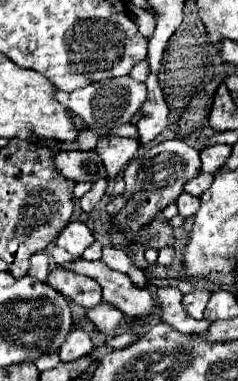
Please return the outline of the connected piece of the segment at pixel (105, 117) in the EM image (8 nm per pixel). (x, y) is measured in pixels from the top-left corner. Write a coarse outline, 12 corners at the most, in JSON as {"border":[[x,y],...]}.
{"border":[[131,76],[55,98],[89,128],[127,124],[147,98]]}

